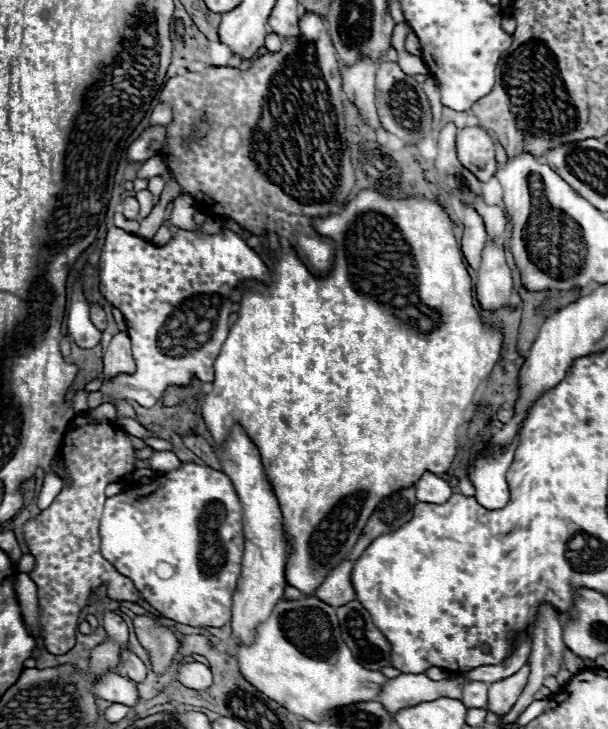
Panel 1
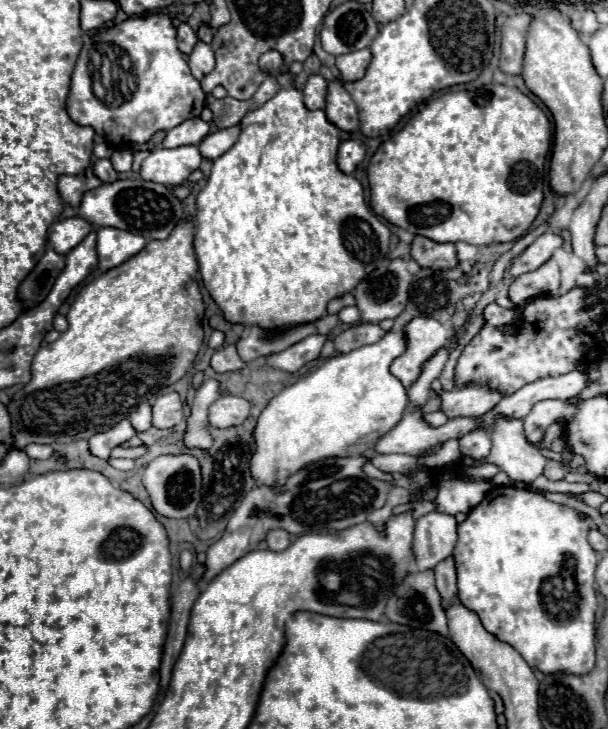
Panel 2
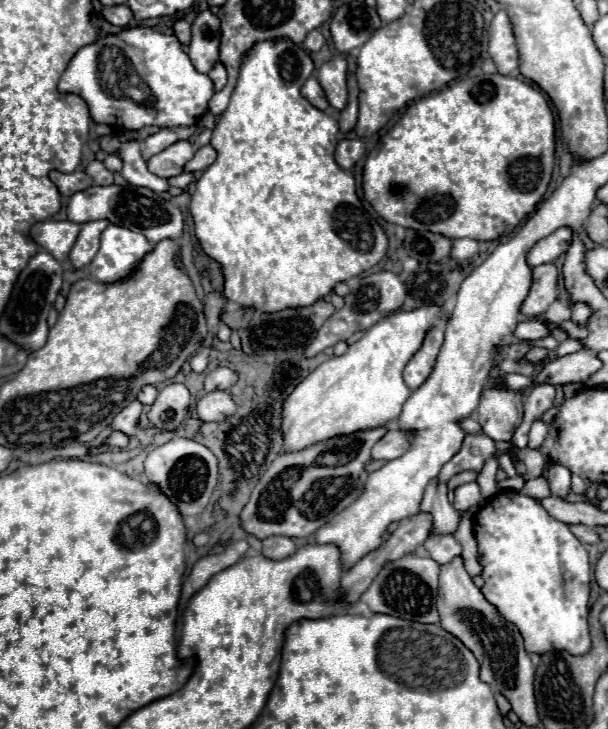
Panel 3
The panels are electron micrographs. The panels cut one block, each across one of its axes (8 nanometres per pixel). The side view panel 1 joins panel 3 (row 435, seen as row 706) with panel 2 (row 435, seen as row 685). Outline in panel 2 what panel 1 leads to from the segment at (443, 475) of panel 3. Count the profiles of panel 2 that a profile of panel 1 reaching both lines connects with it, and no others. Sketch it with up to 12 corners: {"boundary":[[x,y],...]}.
{"boundary":[[474,430],[460,438],[460,450],[470,458],[486,458],[490,436]]}

